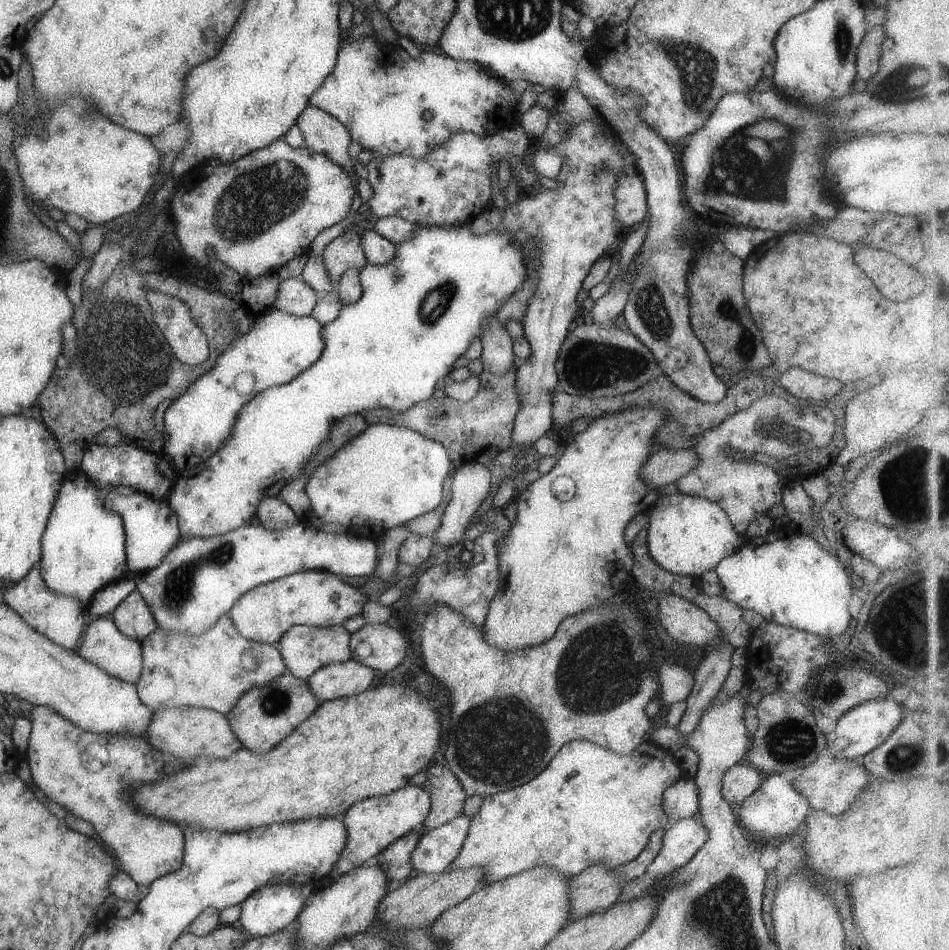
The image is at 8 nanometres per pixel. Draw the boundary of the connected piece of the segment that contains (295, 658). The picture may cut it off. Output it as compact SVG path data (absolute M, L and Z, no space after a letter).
M293 625L280 636L280 639L274 645L278 647L278 651L284 660L284 665L290 674L305 681L319 667L351 659L349 639L350 633L343 625L332 627Z

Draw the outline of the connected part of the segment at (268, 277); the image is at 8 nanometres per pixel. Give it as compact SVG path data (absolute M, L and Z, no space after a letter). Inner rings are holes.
M276 272L259 275L243 284L236 298L245 307L249 307L253 314L259 314L259 312L272 307L276 299L278 283Z

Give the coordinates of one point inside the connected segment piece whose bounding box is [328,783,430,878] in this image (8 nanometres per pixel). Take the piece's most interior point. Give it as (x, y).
(373, 823)

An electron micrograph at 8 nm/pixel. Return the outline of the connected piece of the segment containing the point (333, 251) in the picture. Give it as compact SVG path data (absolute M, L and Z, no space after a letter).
M357 229L339 232L324 246L322 259L333 286L347 267L360 269L367 263L360 243L360 232Z

